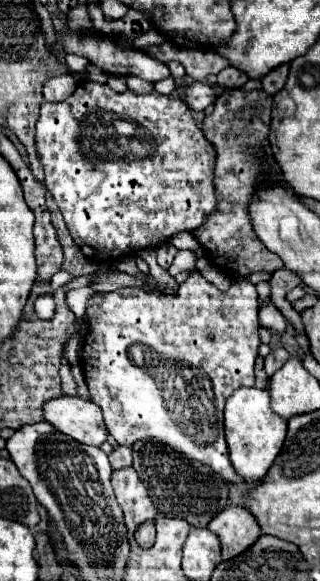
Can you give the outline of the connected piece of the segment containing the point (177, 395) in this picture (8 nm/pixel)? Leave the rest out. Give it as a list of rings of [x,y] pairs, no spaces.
[[[192,272],[186,282],[180,284],[176,294],[162,294],[162,292],[148,292],[142,288],[120,288],[116,292],[110,294],[98,294],[90,300],[88,310],[86,310],[86,320],[88,320],[88,336],[84,338],[84,358],[82,358],[82,370],[84,370],[84,378],[90,390],[90,398],[92,402],[96,402],[102,412],[104,412],[104,422],[106,428],[110,432],[110,436],[114,436],[114,440],[122,446],[132,446],[136,440],[142,438],[158,438],[160,442],[164,442],[166,446],[170,446],[172,450],[184,454],[190,460],[198,460],[206,466],[210,466],[216,474],[222,476],[222,480],[228,486],[236,486],[236,488],[246,488],[248,482],[234,470],[232,462],[230,462],[230,454],[228,454],[228,446],[224,440],[224,402],[226,398],[240,386],[254,386],[254,362],[258,358],[258,348],[260,348],[260,338],[258,338],[258,294],[254,284],[250,282],[234,282],[230,286],[228,292],[220,292],[214,284],[210,284],[204,276],[200,276],[198,272]]]

